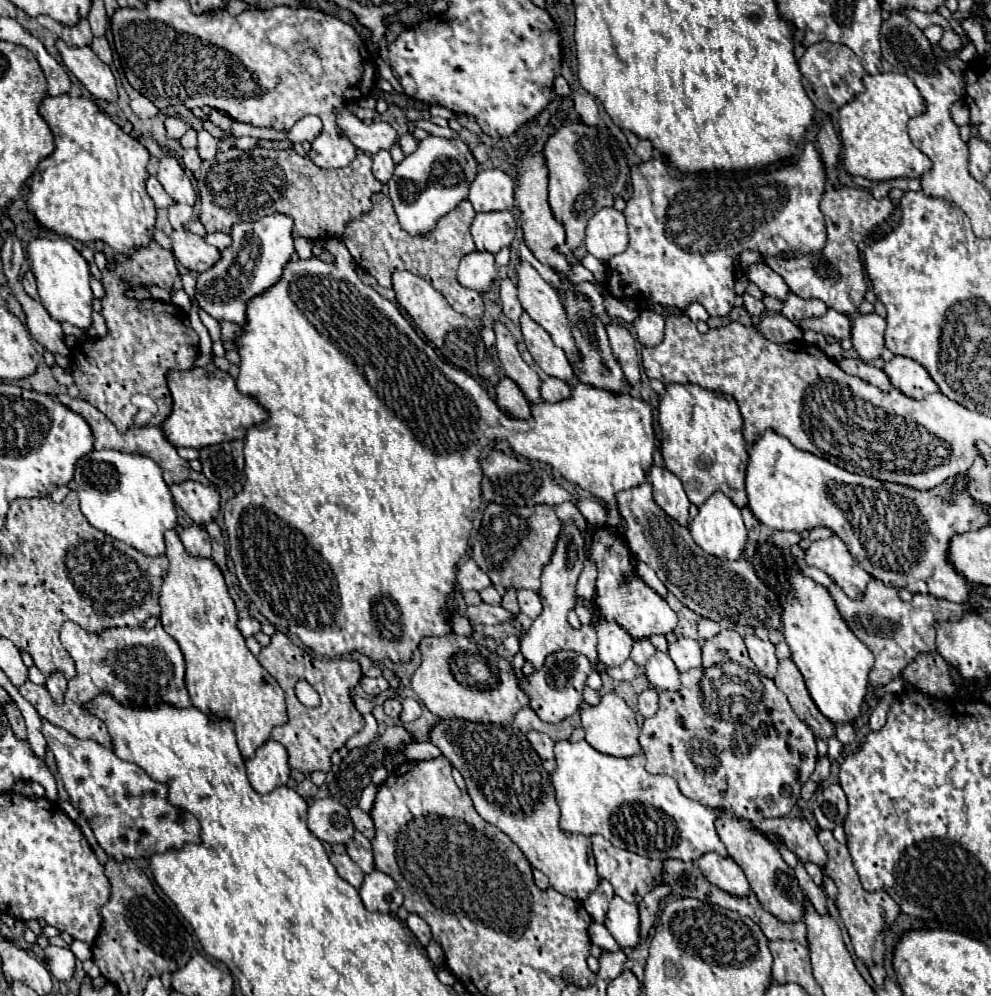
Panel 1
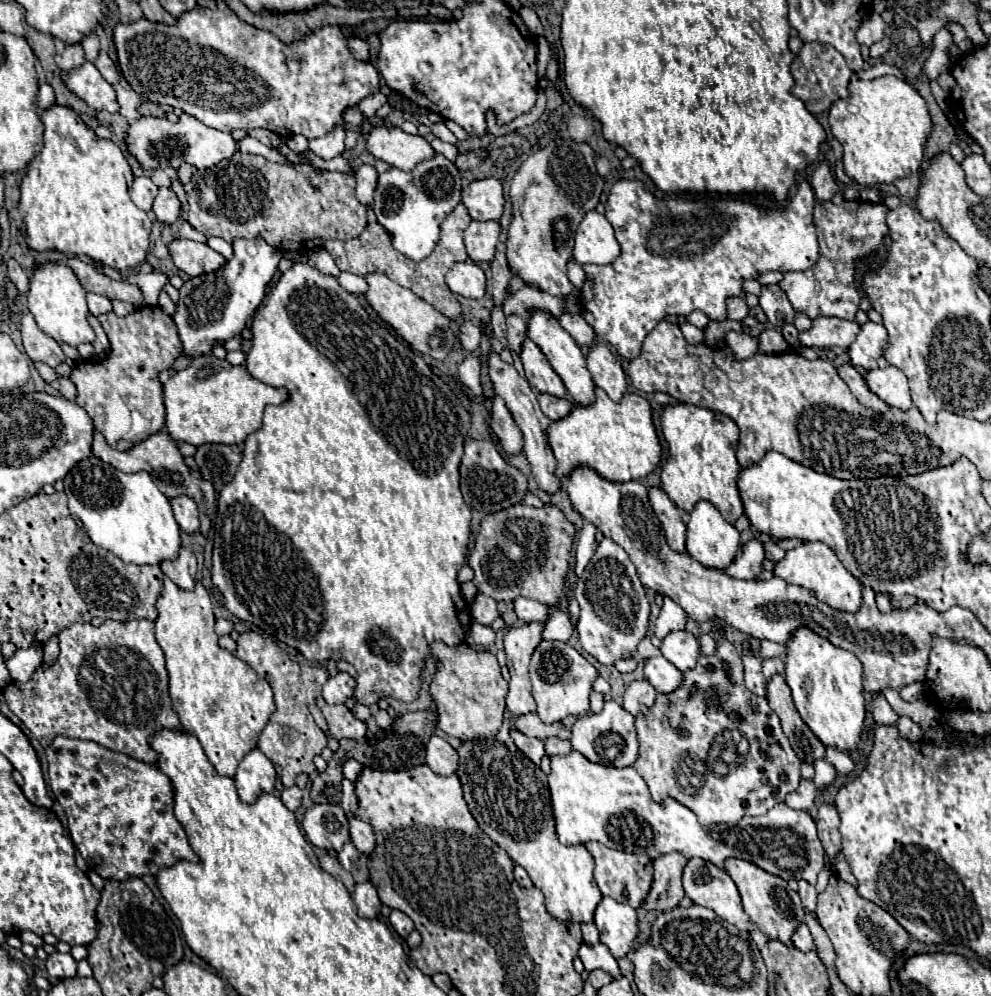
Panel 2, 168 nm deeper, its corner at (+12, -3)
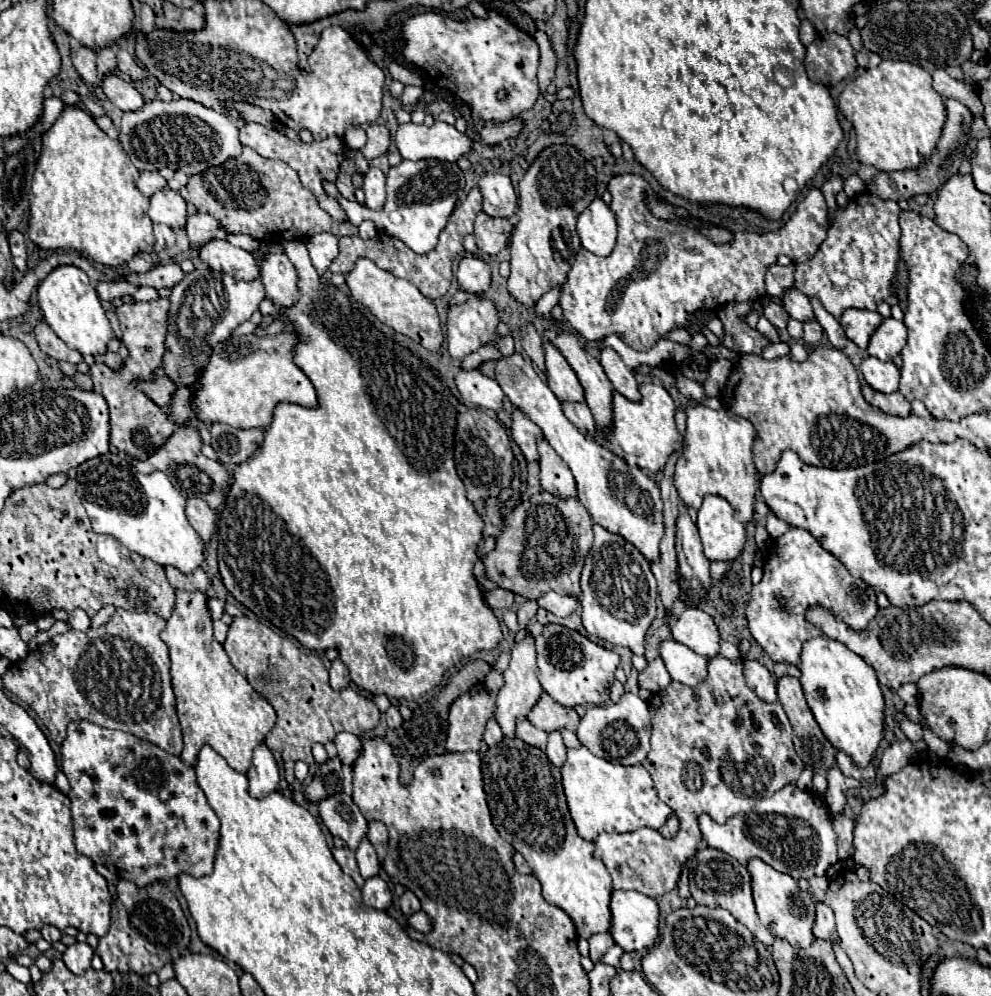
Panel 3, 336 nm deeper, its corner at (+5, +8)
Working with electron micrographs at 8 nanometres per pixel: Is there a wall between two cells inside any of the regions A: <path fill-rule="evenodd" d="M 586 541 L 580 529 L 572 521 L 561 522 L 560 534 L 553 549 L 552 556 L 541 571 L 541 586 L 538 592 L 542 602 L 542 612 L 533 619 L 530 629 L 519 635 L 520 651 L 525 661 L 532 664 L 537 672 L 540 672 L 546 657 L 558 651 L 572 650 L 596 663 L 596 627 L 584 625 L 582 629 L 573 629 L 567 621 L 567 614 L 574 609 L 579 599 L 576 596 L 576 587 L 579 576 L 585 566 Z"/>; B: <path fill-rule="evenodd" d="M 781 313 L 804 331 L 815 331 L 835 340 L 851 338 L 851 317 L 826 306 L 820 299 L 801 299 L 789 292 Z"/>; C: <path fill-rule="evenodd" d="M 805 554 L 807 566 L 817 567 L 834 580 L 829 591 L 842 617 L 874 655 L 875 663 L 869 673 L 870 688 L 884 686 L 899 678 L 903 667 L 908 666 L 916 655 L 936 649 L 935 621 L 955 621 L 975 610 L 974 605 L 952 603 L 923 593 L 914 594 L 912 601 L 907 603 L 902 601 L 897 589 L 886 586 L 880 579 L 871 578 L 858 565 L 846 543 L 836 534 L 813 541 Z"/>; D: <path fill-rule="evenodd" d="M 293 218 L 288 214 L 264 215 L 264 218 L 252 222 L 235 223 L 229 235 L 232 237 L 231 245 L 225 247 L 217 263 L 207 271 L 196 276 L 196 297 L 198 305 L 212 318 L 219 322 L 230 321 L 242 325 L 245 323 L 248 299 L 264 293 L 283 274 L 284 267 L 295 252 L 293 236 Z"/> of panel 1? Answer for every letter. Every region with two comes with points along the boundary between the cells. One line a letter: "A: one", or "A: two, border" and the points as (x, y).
A: one
B: two, border (828, 307), (822, 315), (804, 317), (799, 323)
C: two, border (870, 577), (859, 598), (850, 597), (837, 584), (834, 584)
D: one

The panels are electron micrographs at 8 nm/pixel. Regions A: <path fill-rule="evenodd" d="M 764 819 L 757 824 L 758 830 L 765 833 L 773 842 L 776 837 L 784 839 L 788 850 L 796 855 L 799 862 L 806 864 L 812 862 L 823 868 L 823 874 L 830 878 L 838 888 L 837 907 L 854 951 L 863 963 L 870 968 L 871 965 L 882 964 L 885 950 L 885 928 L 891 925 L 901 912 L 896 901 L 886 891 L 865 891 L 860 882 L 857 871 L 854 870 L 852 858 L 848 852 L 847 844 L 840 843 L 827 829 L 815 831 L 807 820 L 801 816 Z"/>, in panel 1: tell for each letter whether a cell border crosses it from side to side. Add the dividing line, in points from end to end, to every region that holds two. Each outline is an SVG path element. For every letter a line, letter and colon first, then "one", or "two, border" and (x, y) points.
A: two, border (817, 831), (818, 842), (826, 854), (823, 868)

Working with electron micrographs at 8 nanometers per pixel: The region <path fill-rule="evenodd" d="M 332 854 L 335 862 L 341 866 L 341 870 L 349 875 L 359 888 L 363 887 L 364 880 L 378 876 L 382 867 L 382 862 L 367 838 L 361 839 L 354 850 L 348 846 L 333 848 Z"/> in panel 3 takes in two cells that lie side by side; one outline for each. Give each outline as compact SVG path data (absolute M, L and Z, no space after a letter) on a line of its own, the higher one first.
M367 838L361 839L357 848L354 849L354 855L360 875L363 876L364 880L378 876L382 862L378 859L374 847Z
M348 846L339 849L333 848L332 854L333 858L335 858L335 862L341 866L341 870L355 881L357 887L362 888L364 879L363 876L360 875L354 850L349 849Z

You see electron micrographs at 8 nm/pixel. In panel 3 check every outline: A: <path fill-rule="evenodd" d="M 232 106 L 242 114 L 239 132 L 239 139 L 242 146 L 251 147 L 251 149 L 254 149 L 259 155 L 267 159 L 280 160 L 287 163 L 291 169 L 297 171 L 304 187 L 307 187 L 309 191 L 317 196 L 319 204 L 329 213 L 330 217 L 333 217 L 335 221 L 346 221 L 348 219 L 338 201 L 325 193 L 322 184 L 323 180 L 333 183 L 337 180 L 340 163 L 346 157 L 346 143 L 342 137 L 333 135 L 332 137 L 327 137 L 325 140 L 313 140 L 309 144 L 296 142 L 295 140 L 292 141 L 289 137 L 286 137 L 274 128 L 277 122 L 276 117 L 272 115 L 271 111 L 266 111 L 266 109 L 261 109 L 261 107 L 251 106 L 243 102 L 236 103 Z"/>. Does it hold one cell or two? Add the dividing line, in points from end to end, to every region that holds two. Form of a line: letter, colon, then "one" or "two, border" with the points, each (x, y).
A: two, border (241, 123), (252, 121), (273, 128)

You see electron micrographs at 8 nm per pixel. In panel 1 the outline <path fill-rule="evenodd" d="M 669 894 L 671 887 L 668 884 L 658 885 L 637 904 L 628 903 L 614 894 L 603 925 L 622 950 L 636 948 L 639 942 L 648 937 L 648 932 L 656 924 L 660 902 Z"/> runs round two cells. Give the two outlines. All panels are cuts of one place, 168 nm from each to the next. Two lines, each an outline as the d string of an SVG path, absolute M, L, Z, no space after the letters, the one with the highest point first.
M661 884L649 891L648 895L645 895L644 899L637 903L639 910L639 938L641 941L648 937L648 932L655 926L660 912L660 902L669 894L671 894L671 887L668 887L668 884Z
M616 894L610 900L603 925L622 950L626 951L629 947L636 948L641 942L637 904L628 903Z

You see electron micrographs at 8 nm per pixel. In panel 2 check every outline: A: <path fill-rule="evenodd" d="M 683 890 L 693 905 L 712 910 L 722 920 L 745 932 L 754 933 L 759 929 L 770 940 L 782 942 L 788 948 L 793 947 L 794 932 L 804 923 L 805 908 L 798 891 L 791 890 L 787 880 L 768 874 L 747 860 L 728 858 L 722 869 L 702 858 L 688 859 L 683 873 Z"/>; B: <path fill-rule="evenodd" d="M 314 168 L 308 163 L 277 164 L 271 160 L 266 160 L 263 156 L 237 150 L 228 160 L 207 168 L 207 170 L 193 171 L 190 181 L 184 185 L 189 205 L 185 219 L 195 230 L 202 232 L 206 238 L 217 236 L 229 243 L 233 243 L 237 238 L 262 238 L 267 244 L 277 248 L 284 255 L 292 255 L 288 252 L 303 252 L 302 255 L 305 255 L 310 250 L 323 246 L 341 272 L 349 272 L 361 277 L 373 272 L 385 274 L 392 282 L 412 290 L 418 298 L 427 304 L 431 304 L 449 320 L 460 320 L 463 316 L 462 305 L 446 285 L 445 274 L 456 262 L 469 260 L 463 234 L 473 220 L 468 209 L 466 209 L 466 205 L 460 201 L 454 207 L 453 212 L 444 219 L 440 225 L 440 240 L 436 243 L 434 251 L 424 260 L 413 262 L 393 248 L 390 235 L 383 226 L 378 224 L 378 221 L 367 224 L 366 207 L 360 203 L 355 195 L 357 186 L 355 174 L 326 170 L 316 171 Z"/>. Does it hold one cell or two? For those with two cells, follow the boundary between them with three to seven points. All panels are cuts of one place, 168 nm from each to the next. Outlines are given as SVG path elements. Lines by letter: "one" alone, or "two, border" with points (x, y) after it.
A: two, border (725, 868), (725, 871), (737, 888), (743, 911), (757, 928)
B: two, border (367, 224), (355, 237), (345, 240), (330, 239), (323, 245)

